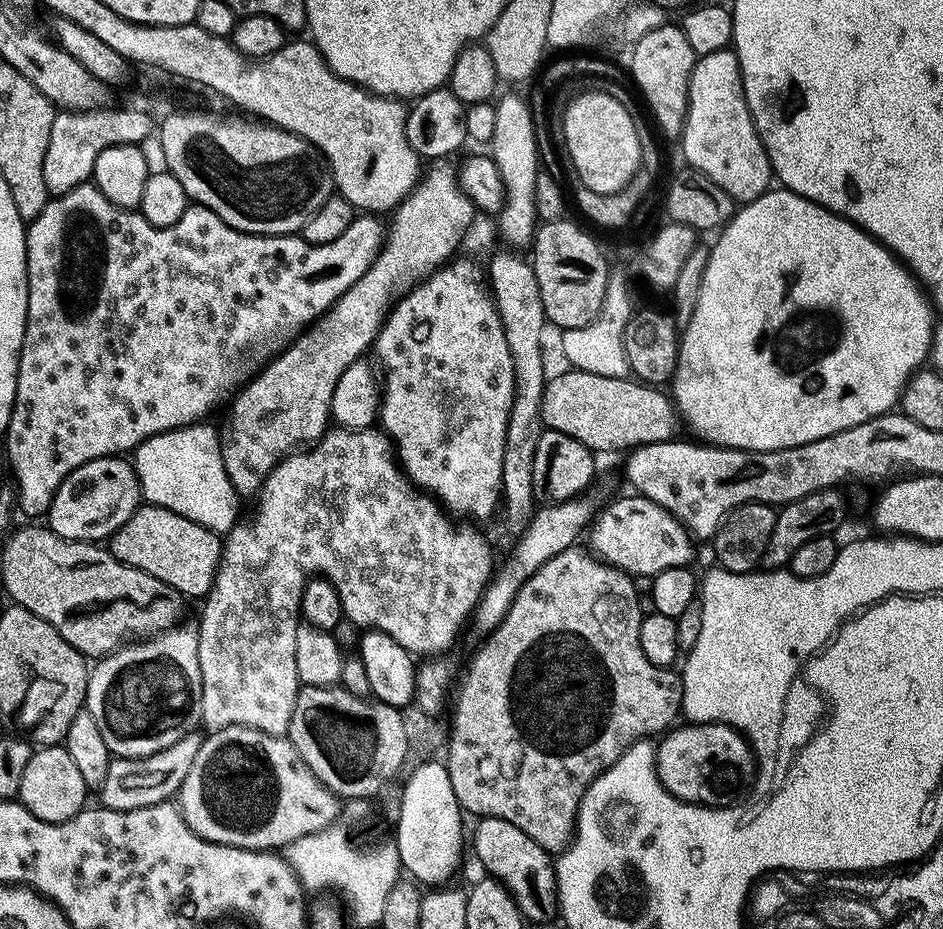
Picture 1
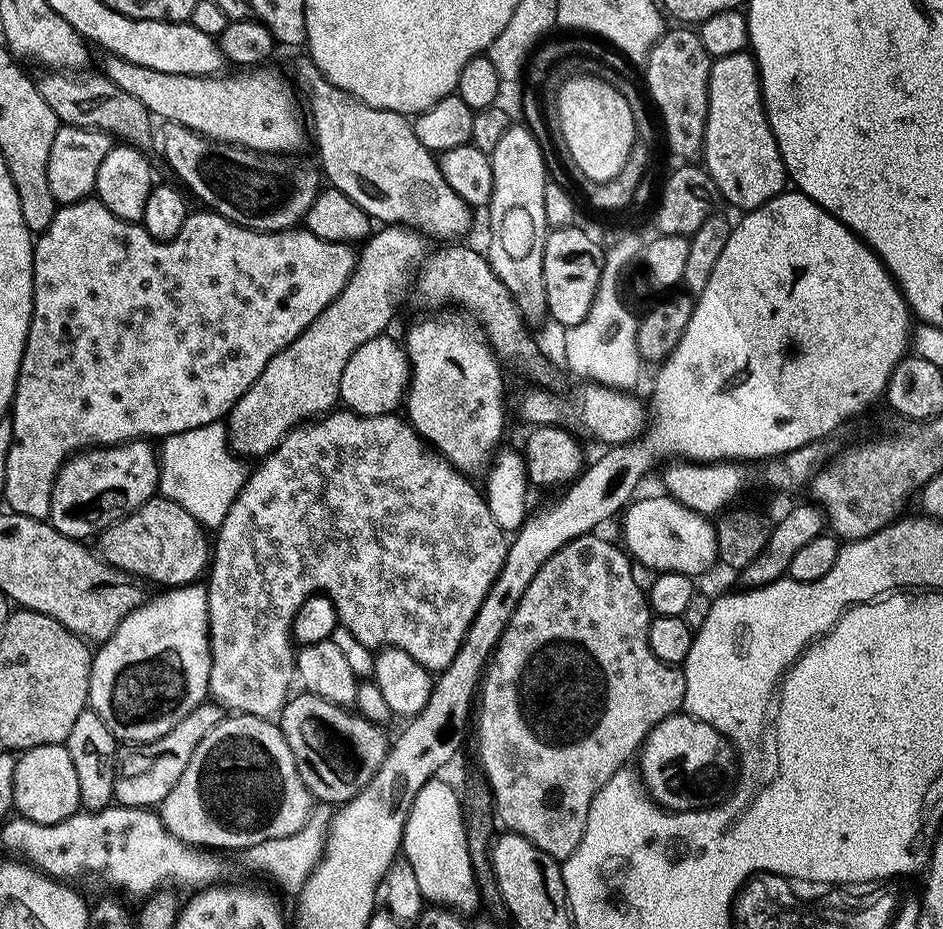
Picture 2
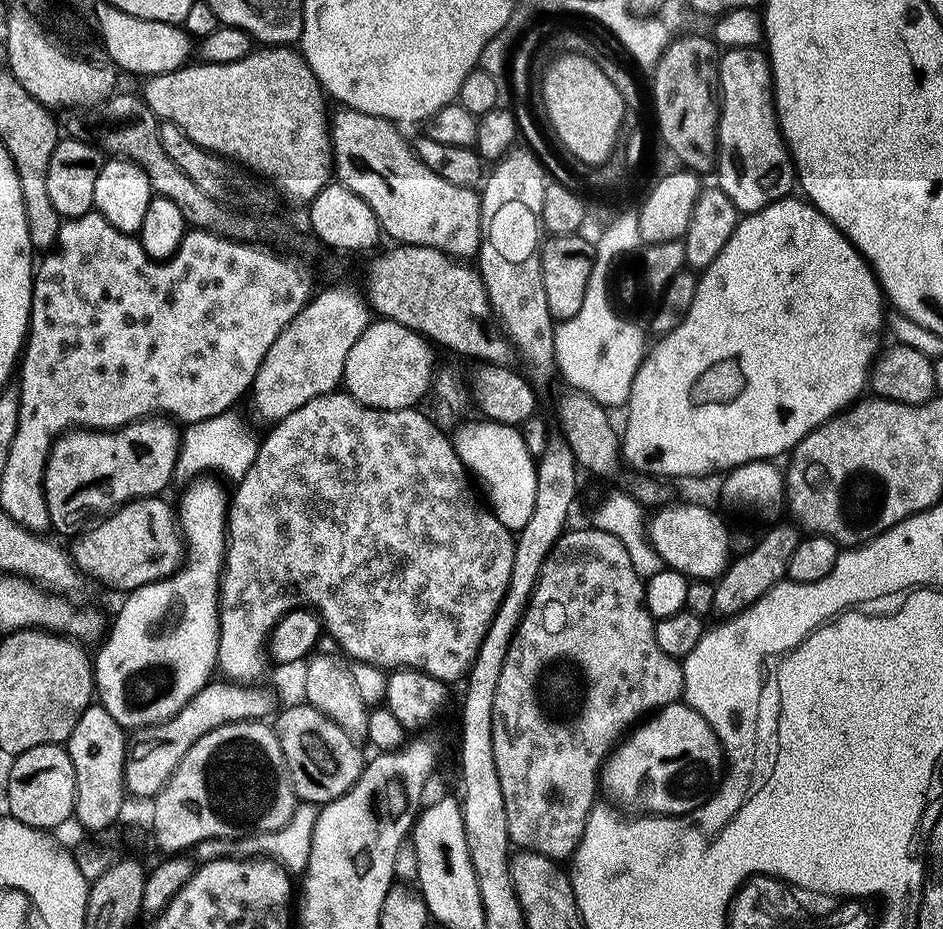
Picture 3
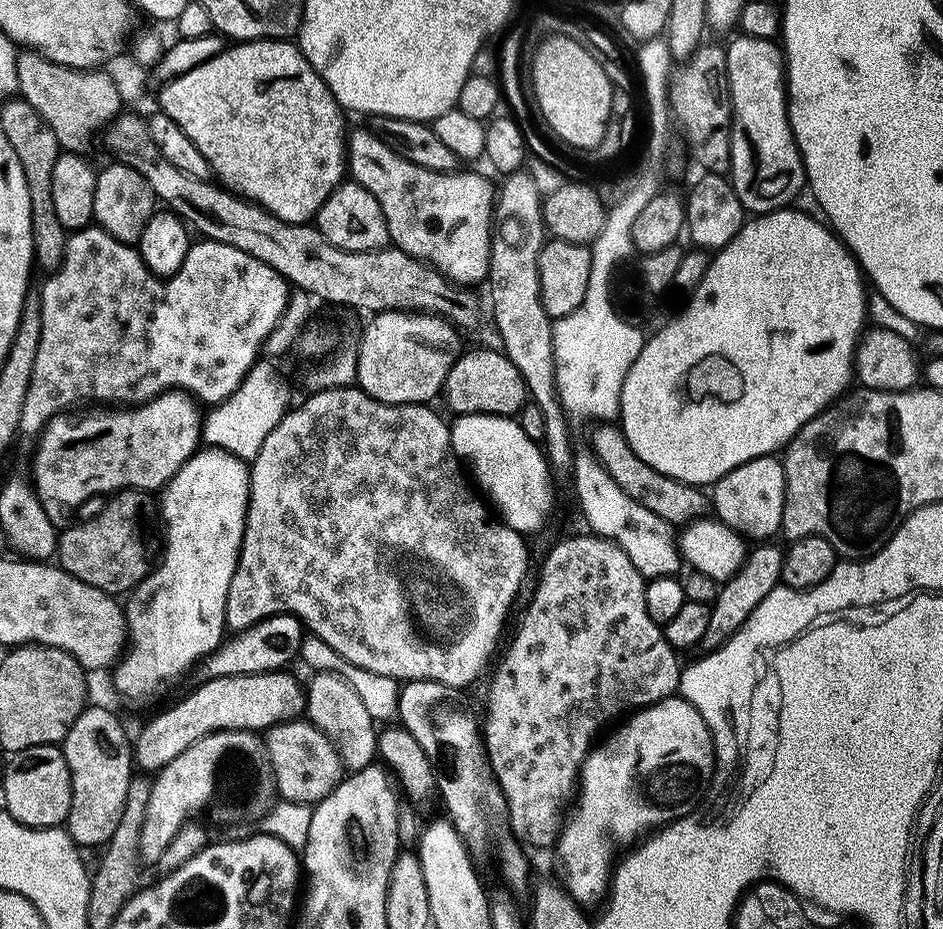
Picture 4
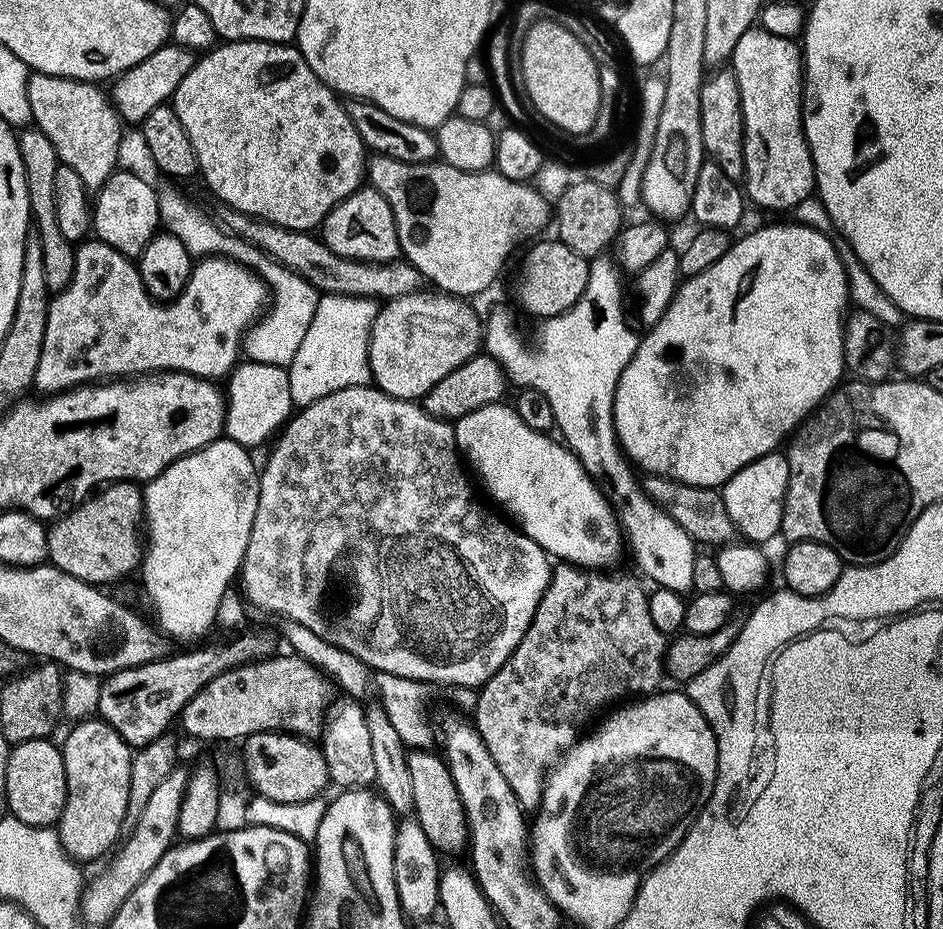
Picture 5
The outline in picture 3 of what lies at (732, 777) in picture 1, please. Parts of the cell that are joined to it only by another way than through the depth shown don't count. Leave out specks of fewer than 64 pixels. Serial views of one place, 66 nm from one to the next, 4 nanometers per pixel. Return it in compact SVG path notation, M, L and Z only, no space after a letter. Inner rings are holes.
M677 702L656 709L647 719L633 727L604 761L599 783L603 791L604 788L608 791L607 799L615 802L621 809L631 810L636 814L684 816L687 812L704 807L716 789L721 787L724 767L724 747L720 745L720 739L714 734L710 722L706 722L706 718L702 718L702 714L698 714L698 710L694 710L686 702Z

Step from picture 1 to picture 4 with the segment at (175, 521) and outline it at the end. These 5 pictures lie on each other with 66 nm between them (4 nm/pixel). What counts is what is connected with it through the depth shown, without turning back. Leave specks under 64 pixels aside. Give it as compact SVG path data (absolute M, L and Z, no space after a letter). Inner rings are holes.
M125 488L123 492L115 493L97 516L92 516L81 524L69 523L59 533L56 542L55 559L59 567L103 592L131 593L154 567L148 532L155 528L157 531L158 508L153 497L151 500L148 496L151 495L139 488Z

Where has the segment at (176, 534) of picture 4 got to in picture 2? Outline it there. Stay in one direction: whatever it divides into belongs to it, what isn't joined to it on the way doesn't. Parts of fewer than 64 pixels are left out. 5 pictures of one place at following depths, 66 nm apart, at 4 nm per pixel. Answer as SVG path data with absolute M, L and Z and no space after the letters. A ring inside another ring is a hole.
M203 583L184 584L180 588L169 588L161 591L161 596L145 599L139 608L134 609L130 614L126 614L126 618L122 618L122 622L114 630L111 638L103 641L95 649L92 657L92 669L90 670L90 694L88 695L88 708L98 714L98 718L102 718L102 722L106 722L106 730L110 730L110 734L114 734L114 738L124 746L139 746L141 744L149 744L152 740L162 738L162 734L170 734L170 730L174 730L174 726L178 726L178 722L182 722L182 718L186 718L186 714L190 714L199 706L205 703L208 696L208 678L210 672L210 646L208 645L208 590Z

